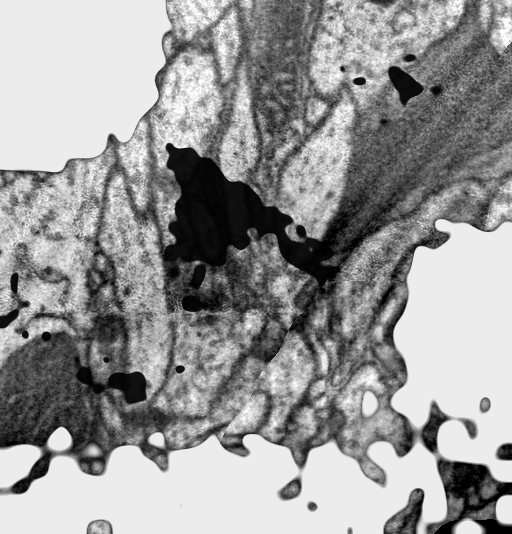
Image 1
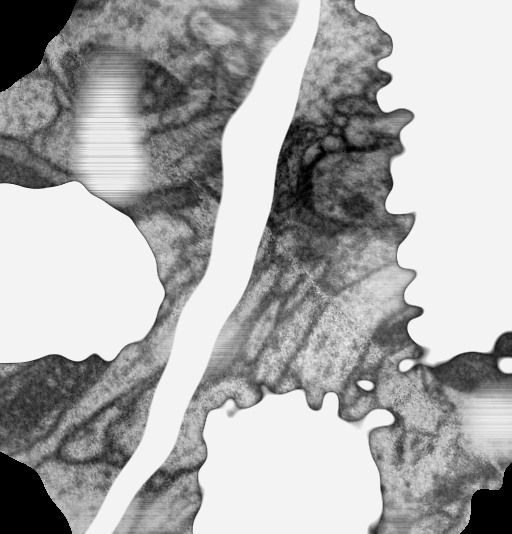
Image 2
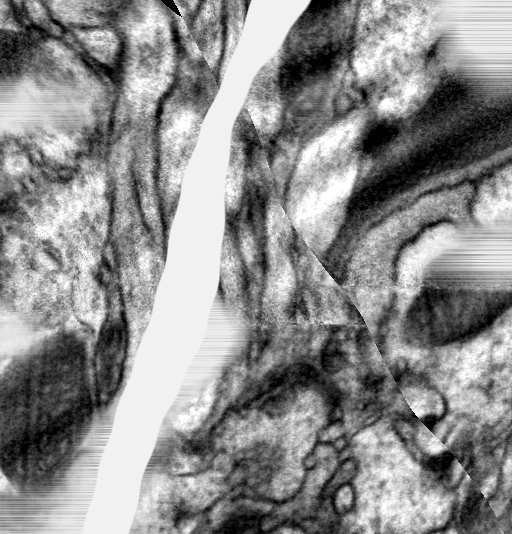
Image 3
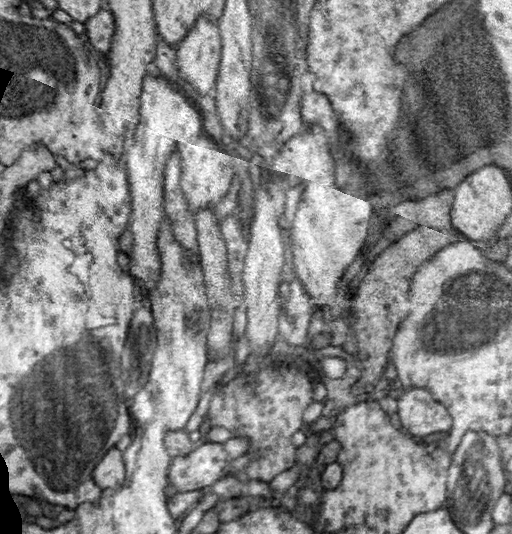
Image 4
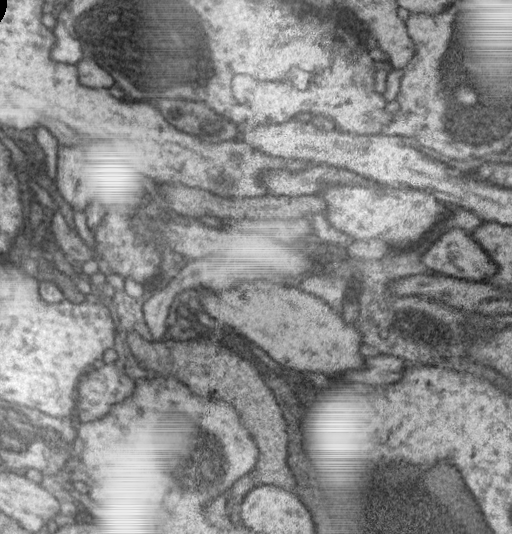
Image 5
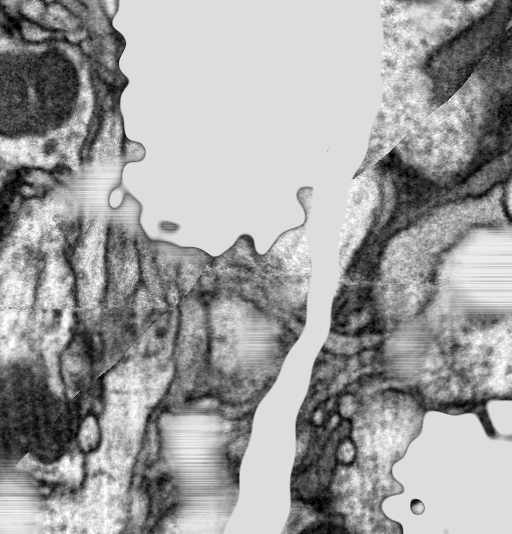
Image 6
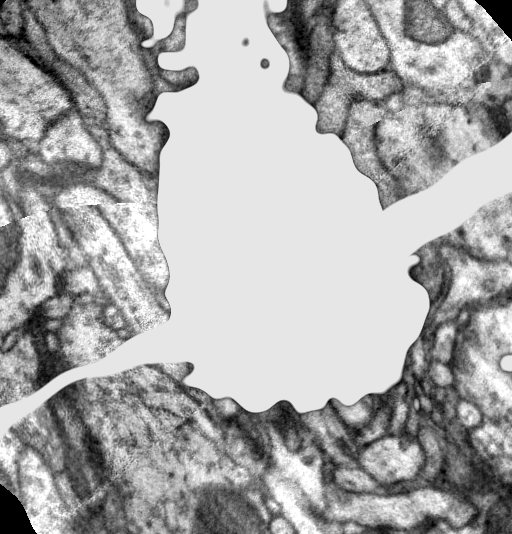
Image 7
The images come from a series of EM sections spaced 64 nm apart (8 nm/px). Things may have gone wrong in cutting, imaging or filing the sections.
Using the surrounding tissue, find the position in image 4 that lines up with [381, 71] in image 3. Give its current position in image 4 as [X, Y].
[340, 71]

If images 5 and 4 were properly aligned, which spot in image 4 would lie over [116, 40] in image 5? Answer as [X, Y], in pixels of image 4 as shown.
[73, 447]

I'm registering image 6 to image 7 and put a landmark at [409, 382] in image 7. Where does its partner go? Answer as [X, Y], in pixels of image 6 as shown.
[319, 392]

